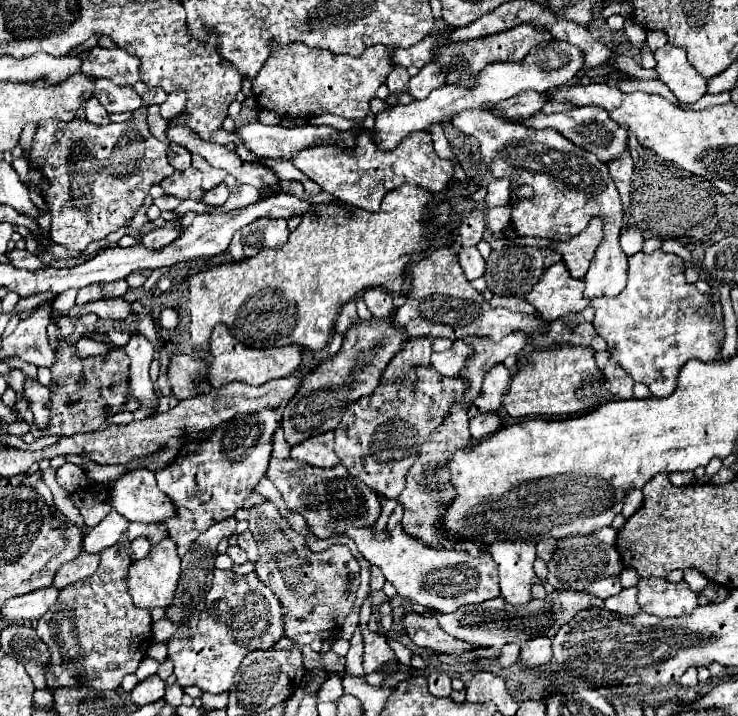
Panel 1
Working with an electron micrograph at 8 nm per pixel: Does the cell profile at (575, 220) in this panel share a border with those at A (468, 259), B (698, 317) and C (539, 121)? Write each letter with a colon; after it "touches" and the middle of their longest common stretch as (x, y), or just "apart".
A: apart
B: touches (624, 286)
C: touches (564, 137)

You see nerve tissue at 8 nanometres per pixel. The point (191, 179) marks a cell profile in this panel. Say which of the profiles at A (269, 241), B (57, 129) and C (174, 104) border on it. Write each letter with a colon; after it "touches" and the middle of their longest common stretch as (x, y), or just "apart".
A: apart
B: touches (167, 176)
C: apart

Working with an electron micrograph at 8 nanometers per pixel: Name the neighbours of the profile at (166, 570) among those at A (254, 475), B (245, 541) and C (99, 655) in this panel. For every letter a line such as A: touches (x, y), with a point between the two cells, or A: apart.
A: touches (175, 547)
B: apart
C: touches (129, 591)

